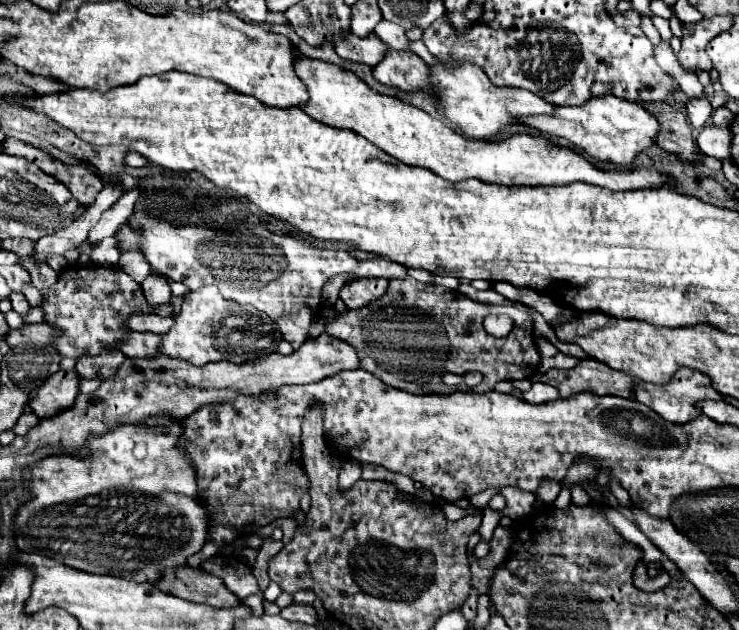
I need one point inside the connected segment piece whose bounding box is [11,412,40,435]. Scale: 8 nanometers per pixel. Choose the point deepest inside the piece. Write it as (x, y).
(29, 420)

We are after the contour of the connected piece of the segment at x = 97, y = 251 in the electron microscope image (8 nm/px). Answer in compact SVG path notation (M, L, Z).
M105 237L95 243L91 249L91 261L101 263L101 265L117 265L119 261L119 249L117 249L117 239L115 237Z

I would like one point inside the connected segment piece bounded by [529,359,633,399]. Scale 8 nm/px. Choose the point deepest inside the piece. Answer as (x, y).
(589, 375)

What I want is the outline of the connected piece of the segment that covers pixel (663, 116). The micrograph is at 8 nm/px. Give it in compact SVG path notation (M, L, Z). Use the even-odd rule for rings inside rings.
M641 101L639 103L645 111L649 111L661 125L655 141L659 147L673 151L675 155L679 155L681 159L689 159L691 163L695 163L695 155L693 149L697 147L693 143L693 127L691 123L687 123L685 115L677 109L673 109L671 105L659 101L659 103L651 103L651 101Z

